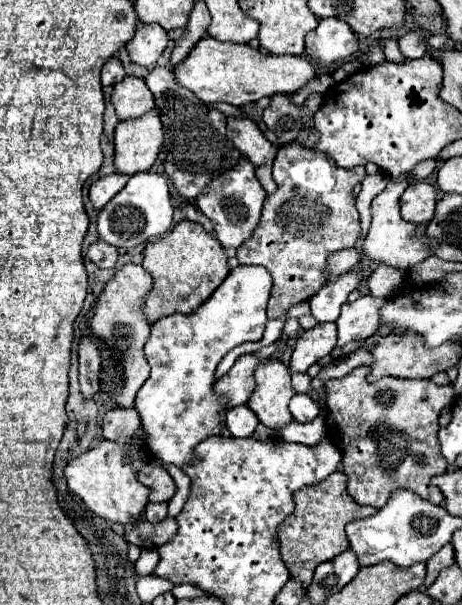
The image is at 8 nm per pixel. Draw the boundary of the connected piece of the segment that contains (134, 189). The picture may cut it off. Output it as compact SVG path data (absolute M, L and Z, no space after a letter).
M134 173L126 187L98 211L98 235L114 247L136 247L162 237L172 225L172 203L168 181L158 173Z

